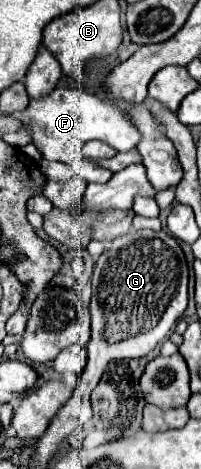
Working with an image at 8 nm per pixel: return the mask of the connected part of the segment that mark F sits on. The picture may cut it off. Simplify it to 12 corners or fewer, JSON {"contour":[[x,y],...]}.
{"contour":[[82,88],[32,98],[20,120],[46,160],[88,140],[118,152],[140,132]]}

